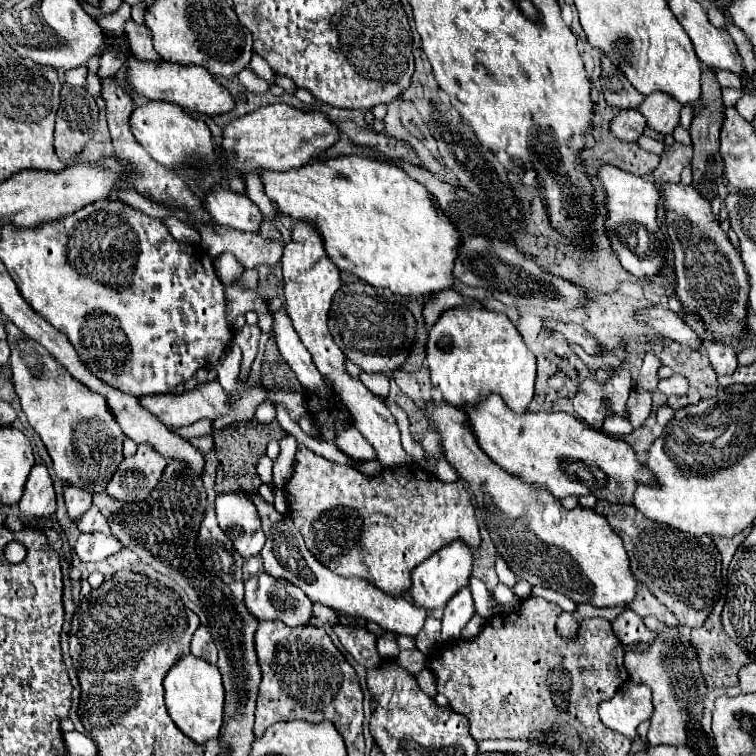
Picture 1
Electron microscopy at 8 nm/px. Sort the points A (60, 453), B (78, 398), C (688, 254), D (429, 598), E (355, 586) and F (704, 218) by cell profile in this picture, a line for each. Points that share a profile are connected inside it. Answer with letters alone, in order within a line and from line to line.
A B
C F
D
E

